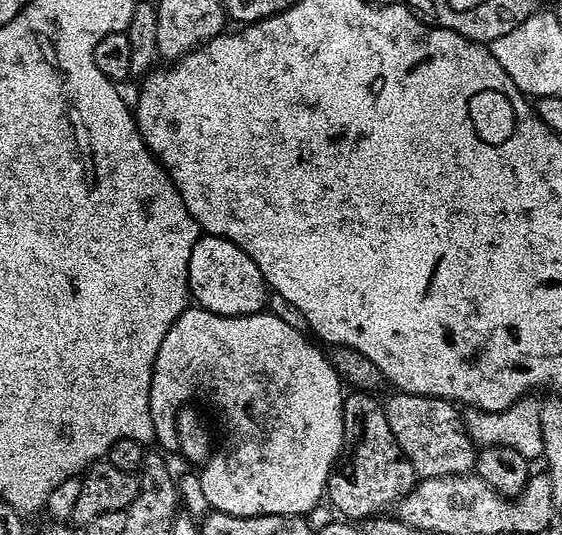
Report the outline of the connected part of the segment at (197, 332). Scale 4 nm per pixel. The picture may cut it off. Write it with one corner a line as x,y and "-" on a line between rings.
188,306
169,326
169,334
165,334
165,342
161,350
157,350
155,367
149,390
149,410
155,423
155,440
158,447
163,450
178,449
179,439
177,438
177,414
183,408
192,403
195,392
203,392
203,396
223,415
225,423
231,427
231,445
224,452
216,451
207,459
207,463
201,468
201,494
205,494
205,502
208,509
233,514
234,516
268,516
269,514
281,514
282,516
304,515
324,499
327,490
327,480
331,477
332,471
340,459
343,447
343,398
345,395
344,385
341,383
338,374
333,370
330,359
323,356
294,328
286,324
279,316
267,316
266,311
241,316
223,316
219,312
210,312
202,306

